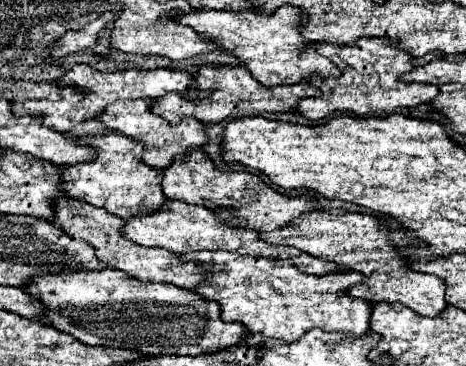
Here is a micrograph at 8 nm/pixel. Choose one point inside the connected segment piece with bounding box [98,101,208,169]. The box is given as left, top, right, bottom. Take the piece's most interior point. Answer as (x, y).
(135, 119)

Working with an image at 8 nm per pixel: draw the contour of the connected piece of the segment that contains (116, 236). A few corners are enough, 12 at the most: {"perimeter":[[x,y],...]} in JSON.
{"perimeter":[[72,197],[60,229],[112,269],[194,291],[204,265],[122,235],[126,221]]}

